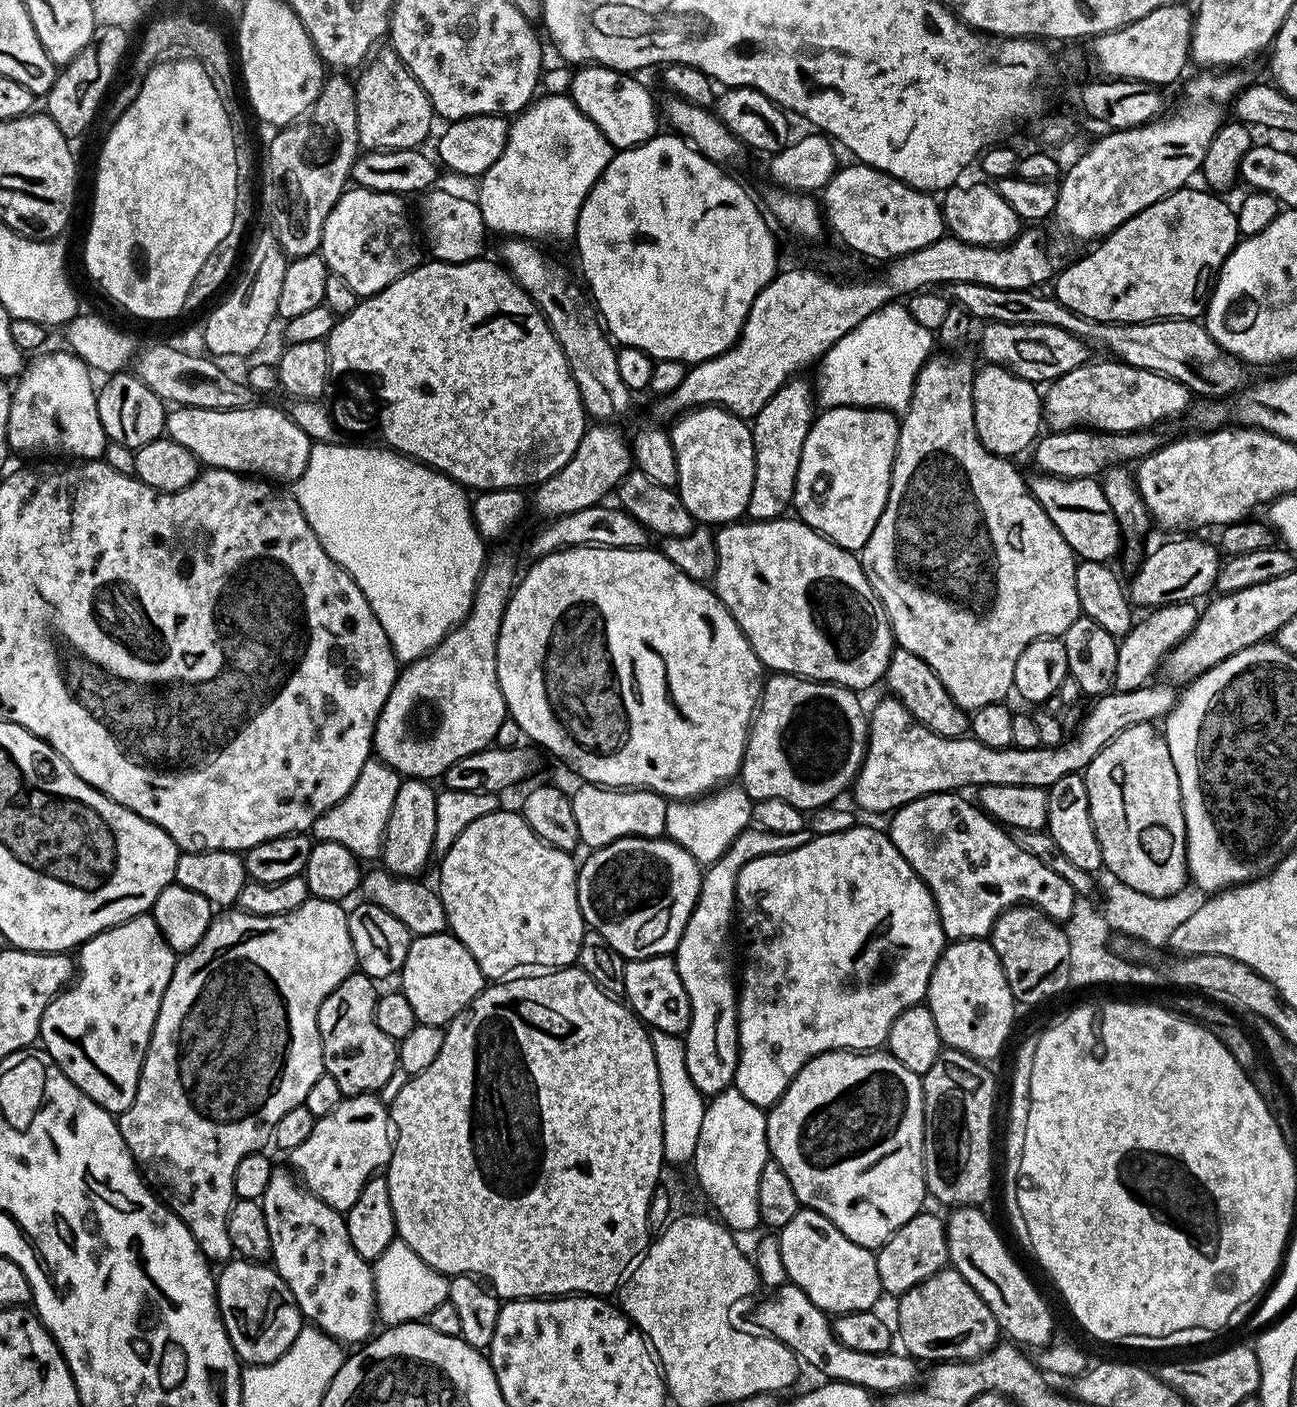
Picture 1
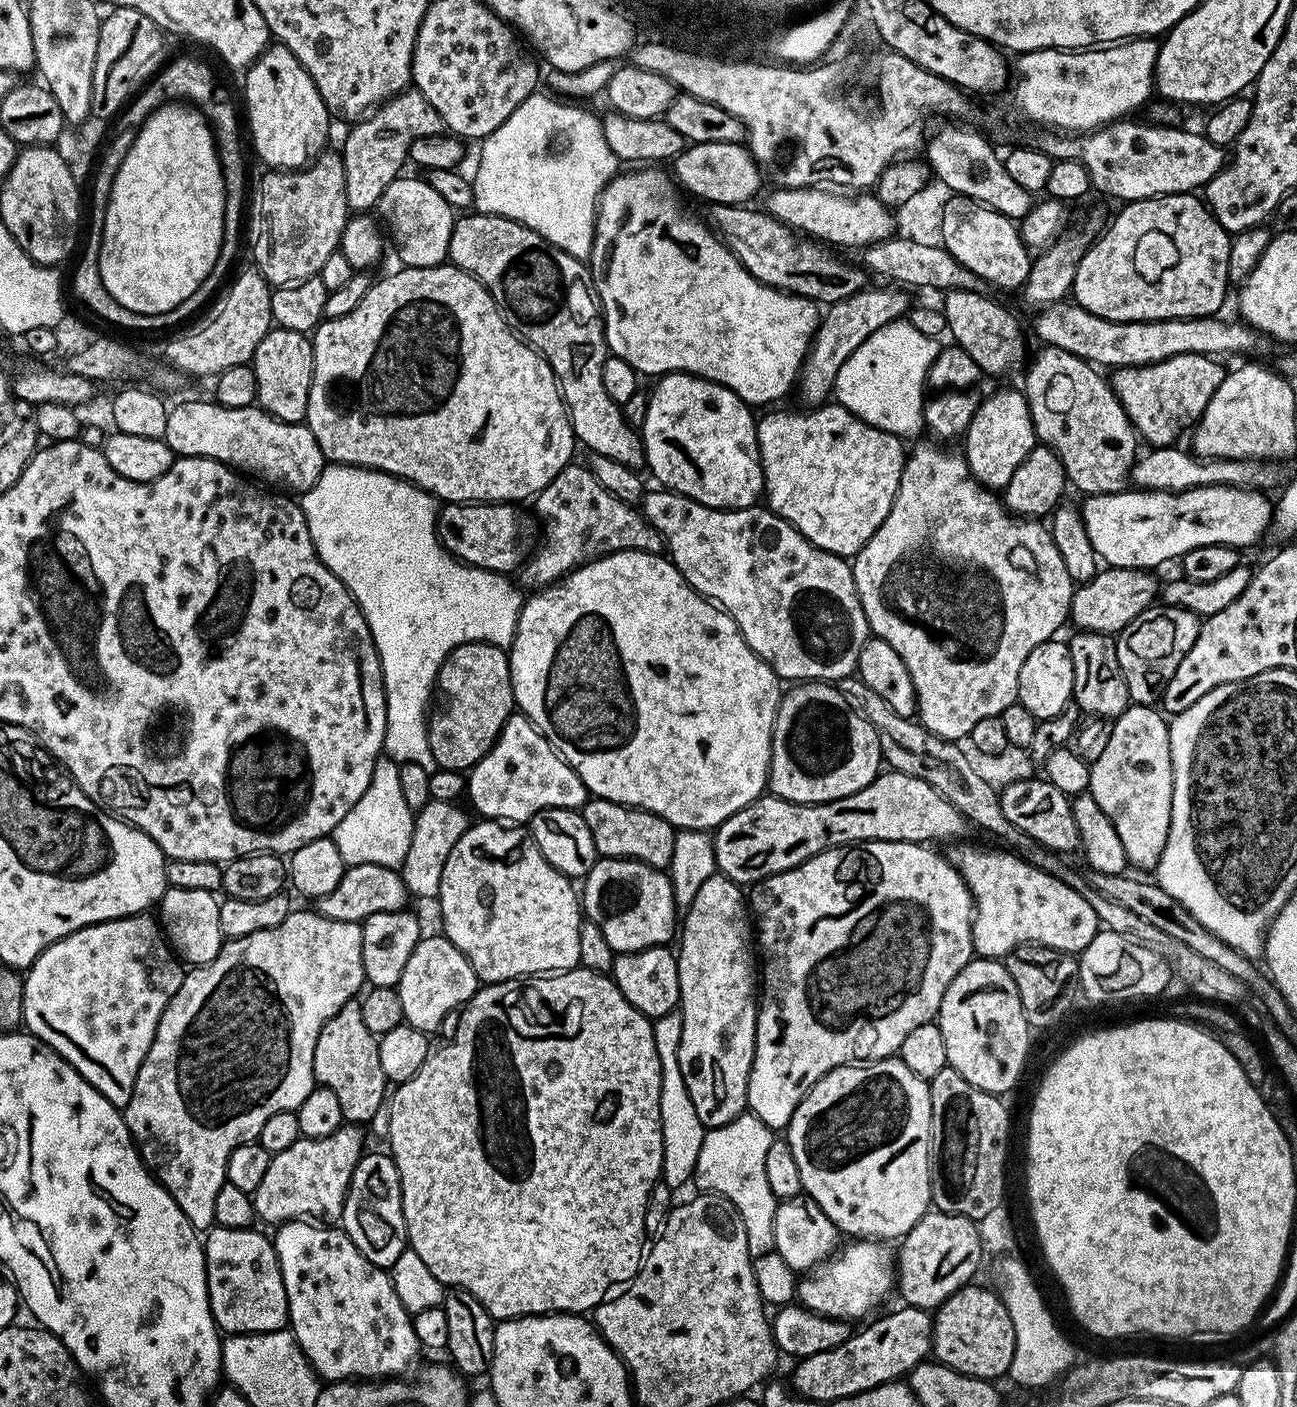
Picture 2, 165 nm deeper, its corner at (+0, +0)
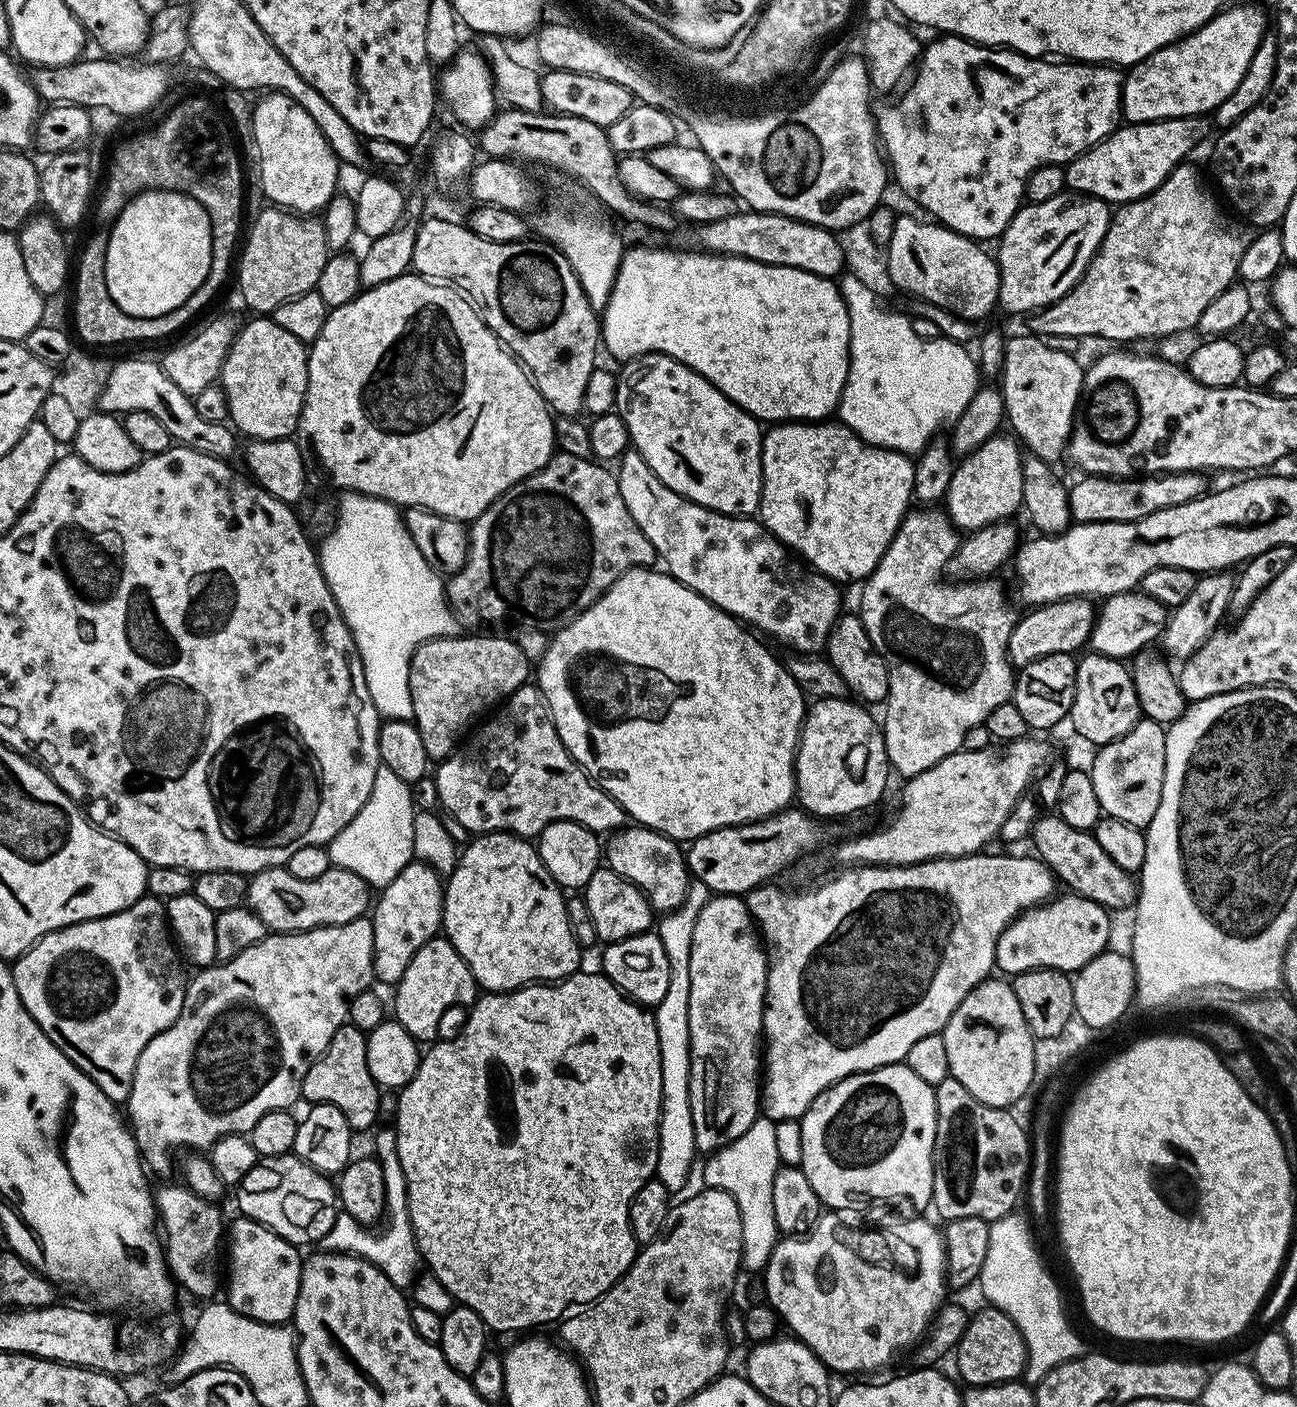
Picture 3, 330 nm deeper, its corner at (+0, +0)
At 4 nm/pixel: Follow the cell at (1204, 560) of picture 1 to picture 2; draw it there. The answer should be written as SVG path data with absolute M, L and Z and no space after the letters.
M1105 567L1103 570L1100 570L1096 573L1096 576L1090 578L1085 584L1079 585L1072 593L1072 605L1068 608L1068 615L1070 617L1070 624L1073 624L1073 629L1082 631L1082 632L1102 632L1105 634L1119 634L1122 629L1125 628L1130 622L1134 622L1134 618L1138 618L1138 614L1142 614L1148 608L1153 607L1158 600L1158 584L1156 588L1156 580L1151 571L1142 569L1142 568L1109 568Z

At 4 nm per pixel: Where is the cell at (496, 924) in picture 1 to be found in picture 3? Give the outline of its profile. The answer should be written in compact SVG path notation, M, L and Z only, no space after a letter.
M486 832L475 837L476 840L468 849L459 853L456 868L444 884L444 918L442 921L443 935L452 943L454 950L462 954L462 958L470 966L472 976L477 985L488 992L511 992L513 988L523 988L526 984L537 982L559 982L572 975L581 967L580 955L582 949L577 944L570 930L570 922L566 914L566 896L555 878L546 870L535 843L529 842L523 836L514 836L510 832Z

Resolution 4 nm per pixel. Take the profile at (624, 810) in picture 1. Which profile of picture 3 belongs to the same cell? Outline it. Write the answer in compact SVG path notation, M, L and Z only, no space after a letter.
M621 827L607 837L608 844L606 840L606 847L602 852L607 867L615 870L618 875L626 878L634 886L638 886L648 900L653 913L663 914L680 908L690 883L690 873L681 845L653 828L628 827Z

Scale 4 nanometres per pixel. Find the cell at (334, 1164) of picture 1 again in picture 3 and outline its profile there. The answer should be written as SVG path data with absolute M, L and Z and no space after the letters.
M295 1154L287 1156L266 1156L257 1159L256 1165L242 1178L235 1189L236 1204L243 1215L256 1220L262 1226L271 1228L291 1244L315 1245L334 1226L338 1215L338 1192L327 1175L310 1167Z

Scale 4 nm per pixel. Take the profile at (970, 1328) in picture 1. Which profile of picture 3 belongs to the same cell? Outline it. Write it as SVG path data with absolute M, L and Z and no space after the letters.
M984 1306L980 1313L973 1315L969 1319L966 1326L966 1334L962 1334L962 1338L957 1342L954 1349L954 1357L956 1356L956 1368L960 1371L959 1379L965 1380L965 1385L979 1386L982 1384L1007 1384L1016 1382L1024 1375L1025 1368L1028 1367L1028 1351L1026 1350L1026 1342L1022 1338L1022 1334L1018 1330L1018 1326L1014 1326L1014 1322L1002 1310L991 1306Z

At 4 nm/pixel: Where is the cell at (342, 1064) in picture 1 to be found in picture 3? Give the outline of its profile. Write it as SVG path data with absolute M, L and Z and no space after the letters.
M344 1023L330 1038L326 1050L310 1066L306 1078L300 1087L300 1095L309 1105L329 1104L338 1106L353 1130L368 1128L375 1120L381 1119L379 1084L374 1082L370 1074L370 1066L366 1066L366 1042L368 1037L350 1023Z

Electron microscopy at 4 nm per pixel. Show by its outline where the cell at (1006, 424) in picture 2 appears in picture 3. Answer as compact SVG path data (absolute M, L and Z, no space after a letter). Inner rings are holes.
M997 434L982 446L967 453L952 469L952 477L942 504L957 529L977 530L1015 517L1016 507L1023 505L1022 448L1011 435ZM1012 440L1013 441L1012 441ZM1021 450L1021 452L1020 452ZM945 504L945 506L944 506ZM948 507L948 508L947 508Z

